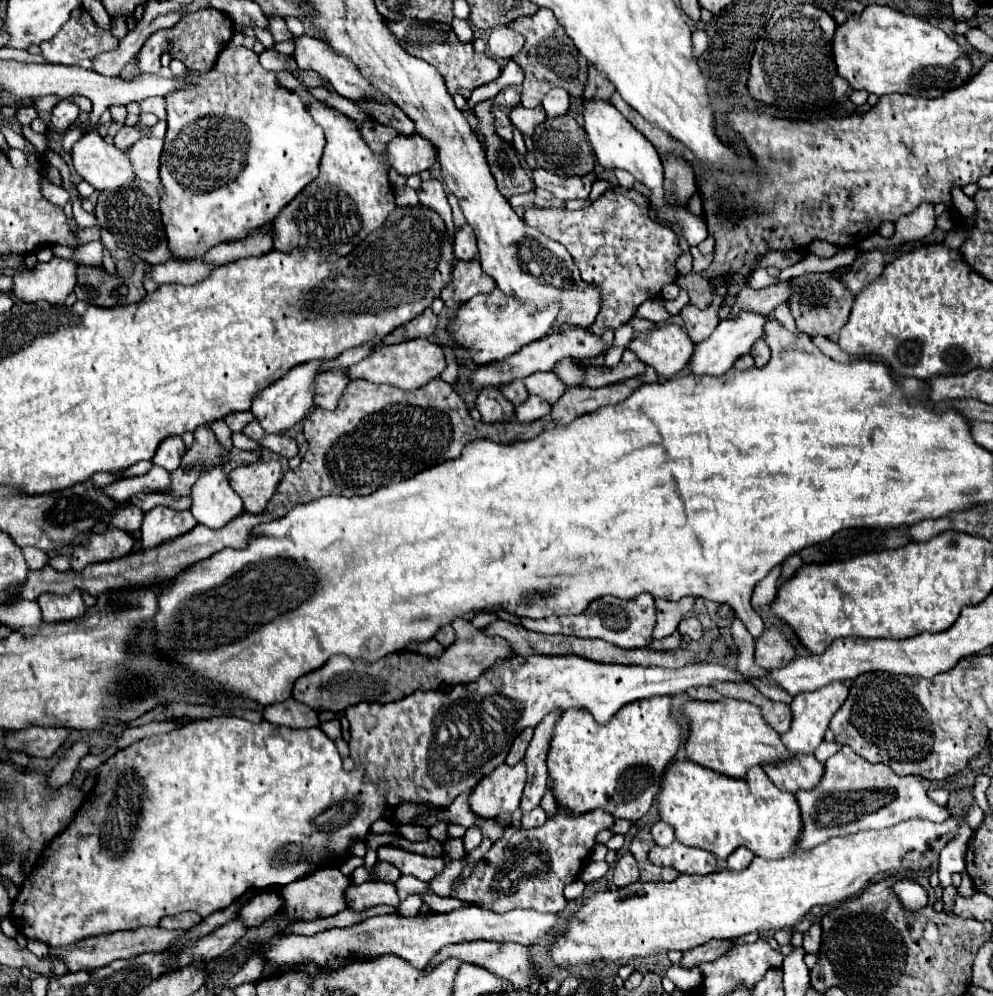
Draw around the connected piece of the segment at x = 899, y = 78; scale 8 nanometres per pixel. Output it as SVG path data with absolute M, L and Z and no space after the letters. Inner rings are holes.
M866 6L860 16L850 16L846 24L840 24L834 34L834 60L836 70L842 78L850 82L854 90L866 90L868 94L916 94L924 98L936 98L944 94L944 90L958 88L966 84L972 76L972 60L964 54L962 46L956 42L954 36L946 34L944 30L928 24L926 19L907 14L890 6Z

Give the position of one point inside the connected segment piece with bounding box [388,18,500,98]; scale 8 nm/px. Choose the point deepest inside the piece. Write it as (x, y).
(464, 69)

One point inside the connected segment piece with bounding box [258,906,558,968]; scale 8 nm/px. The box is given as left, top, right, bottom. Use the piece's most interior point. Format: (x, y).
(419, 939)

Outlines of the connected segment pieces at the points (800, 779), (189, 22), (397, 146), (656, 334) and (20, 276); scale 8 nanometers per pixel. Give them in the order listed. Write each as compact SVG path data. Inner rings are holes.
M806 754L794 758L792 762L764 766L764 770L780 790L794 794L798 790L812 790L812 786L816 786L824 774L824 764L812 754Z
M202 8L196 12L186 14L176 26L168 28L168 30L156 30L156 34L152 34L152 38L148 38L148 42L142 46L140 50L140 70L154 74L160 66L160 56L164 52L168 52L172 58L178 58L180 62L186 64L186 68L190 70L210 70L220 54L220 50L224 50L230 40L234 36L234 22L232 18L216 8Z
M418 134L410 138L396 136L384 152L384 164L388 168L394 168L402 176L412 176L430 170L434 162L436 162L434 146Z
M664 324L650 332L636 334L626 348L658 374L670 378L688 364L694 344L690 342L686 330L676 324Z
M54 256L50 262L38 262L32 270L16 272L14 296L24 302L64 302L76 286L76 266L72 260Z

